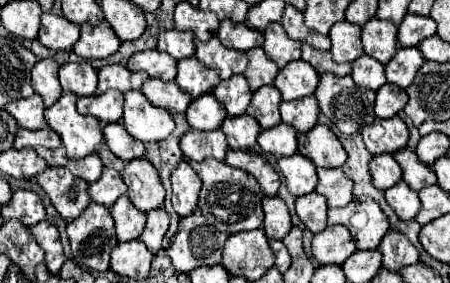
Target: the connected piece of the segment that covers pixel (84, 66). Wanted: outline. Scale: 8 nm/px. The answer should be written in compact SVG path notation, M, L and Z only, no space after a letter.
M67 63L59 69L61 87L77 97L93 95L97 89L97 71L89 63Z

